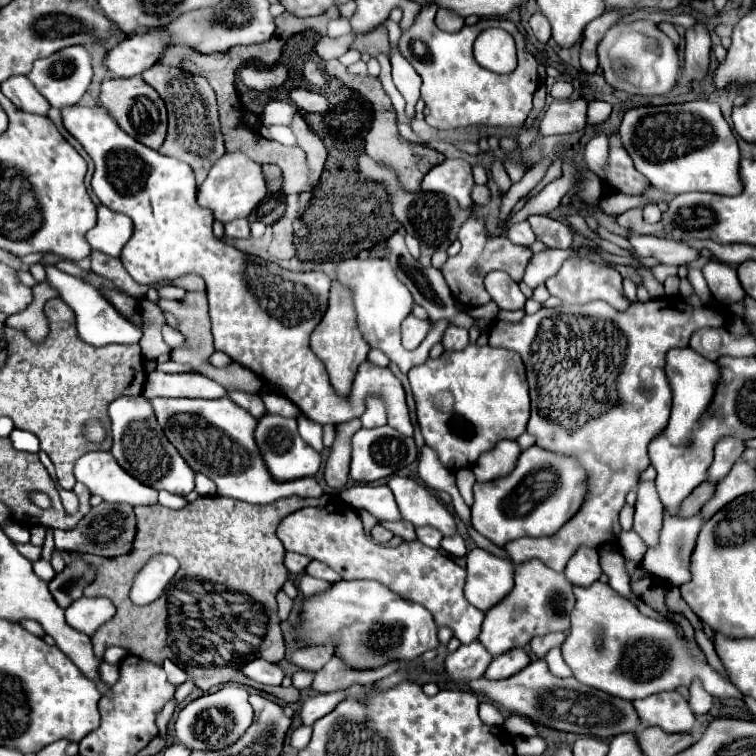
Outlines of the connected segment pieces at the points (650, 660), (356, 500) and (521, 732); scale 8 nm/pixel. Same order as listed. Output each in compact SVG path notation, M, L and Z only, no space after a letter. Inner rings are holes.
M595 581L589 587L573 585L575 607L571 611L571 631L563 641L563 657L571 667L573 677L587 687L607 691L621 699L643 699L653 693L689 687L693 677L703 681L705 691L715 699L739 699L745 695L719 673L715 673L697 645L687 643L677 635L677 629L667 619L653 619L639 613L637 605L621 597L609 585ZM601 635L603 649L597 651L595 637ZM643 693L643 695L629 695Z
M356 483L345 488L340 498L347 505L353 506L353 509L365 509L377 519L395 521L401 517L393 493L387 485Z
M509 715L509 717L505 719L503 727L505 727L507 732L512 736L530 737L537 735L534 723L531 723L529 719L519 717L519 715Z

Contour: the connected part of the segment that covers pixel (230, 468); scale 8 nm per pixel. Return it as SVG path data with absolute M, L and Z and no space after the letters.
M229 397L223 399L149 399L159 425L163 427L167 439L177 447L183 459L197 471L215 481L217 493L223 497L239 499L251 505L267 505L281 497L321 497L323 489L313 477L295 479L287 483L277 483L269 475L261 453L255 445L253 431L257 419L245 409L235 405Z

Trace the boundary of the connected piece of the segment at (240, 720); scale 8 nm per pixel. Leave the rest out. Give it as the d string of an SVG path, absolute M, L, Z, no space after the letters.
M225 685L215 693L195 699L193 703L189 703L185 709L179 711L179 717L175 723L177 739L183 745L187 745L189 749L201 749L201 751L223 749L231 743L235 743L253 721L253 709L251 709L247 697L249 697L249 693L245 687Z

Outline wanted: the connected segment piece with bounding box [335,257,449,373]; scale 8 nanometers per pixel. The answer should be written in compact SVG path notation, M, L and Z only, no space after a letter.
M359 257L357 259L337 259L335 261L335 281L343 283L343 287L347 287L351 291L355 311L357 311L357 327L359 327L363 339L367 341L367 345L371 349L383 351L393 363L399 365L401 373L407 373L413 365L425 363L431 347L437 341L441 341L443 331L449 327L447 319L435 321L435 323L431 323L431 329L419 349L407 351L401 345L401 321L411 311L411 293L403 283L399 283L399 279L395 277L387 259L367 259L367 261L359 259Z

